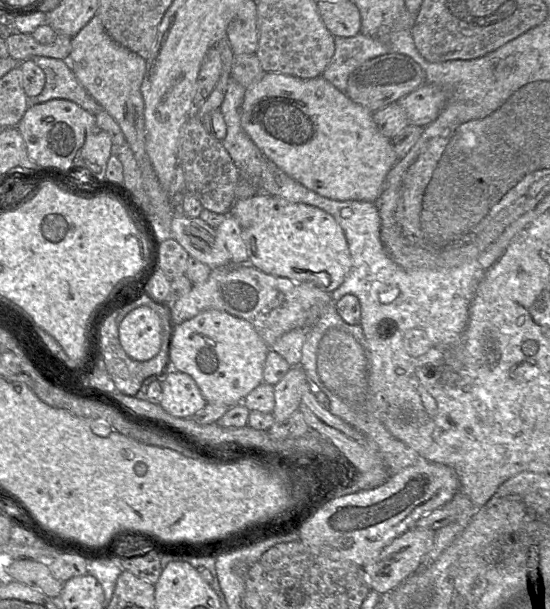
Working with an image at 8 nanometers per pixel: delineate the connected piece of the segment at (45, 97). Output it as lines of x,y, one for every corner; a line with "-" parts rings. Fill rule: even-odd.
43,56
31,59
44,71
46,82
38,96
28,98
28,108
52,99
65,99
93,115
103,109
79,83
69,66
69,61

